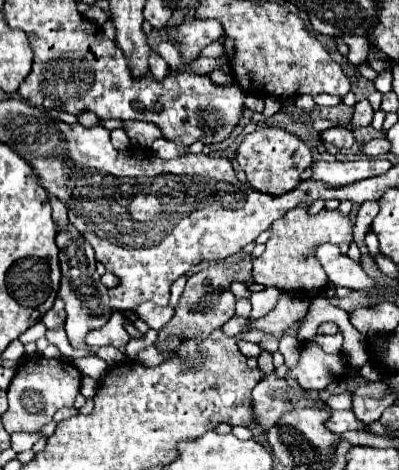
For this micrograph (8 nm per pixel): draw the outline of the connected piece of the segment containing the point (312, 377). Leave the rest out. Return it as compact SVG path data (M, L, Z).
M314 341L304 343L298 363L290 369L290 377L296 379L302 389L318 389L318 391L326 389L326 385L332 381L340 381L344 373L346 373L346 357L342 353L324 353Z

